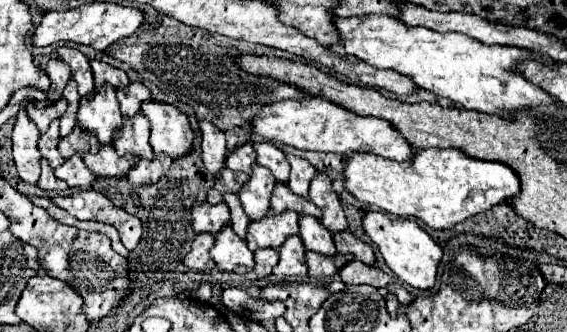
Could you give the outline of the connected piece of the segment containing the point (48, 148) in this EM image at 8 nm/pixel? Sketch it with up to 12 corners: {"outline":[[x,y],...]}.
{"outline":[[59,121],[39,139],[39,151],[51,169],[65,161],[57,151]]}

